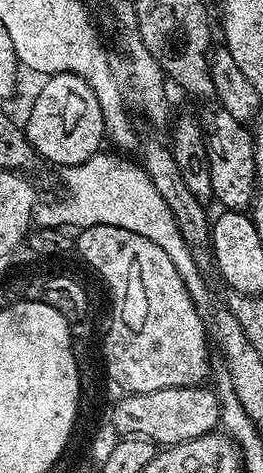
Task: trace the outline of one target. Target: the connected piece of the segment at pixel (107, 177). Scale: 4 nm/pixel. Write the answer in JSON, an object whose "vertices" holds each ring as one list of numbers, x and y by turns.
{"vertices":[[100,153,89,157,79,167,68,167,62,172,63,196,51,199,48,203,40,202,33,216,34,222,43,229,82,229,93,225,113,225,121,229,129,229,129,233,141,233,141,237,149,237,153,245,161,245,161,249,173,261,181,281,185,281,185,289,189,289,189,297,193,297,195,307,200,315,210,316,213,303,207,300,207,283,205,273,193,261,191,246,181,237,181,229,177,229,177,221,173,213,169,213,169,205,157,193,157,185,147,176,138,162,122,159,119,155]]}

